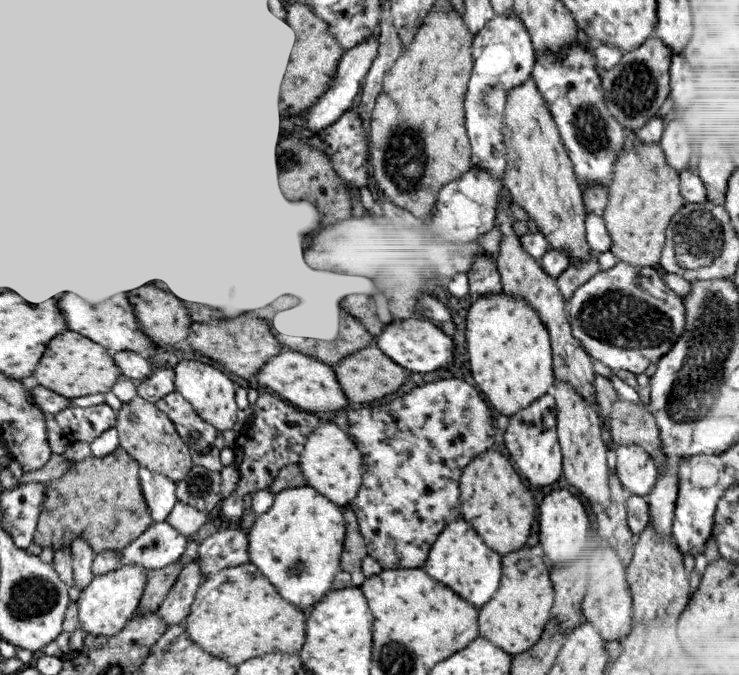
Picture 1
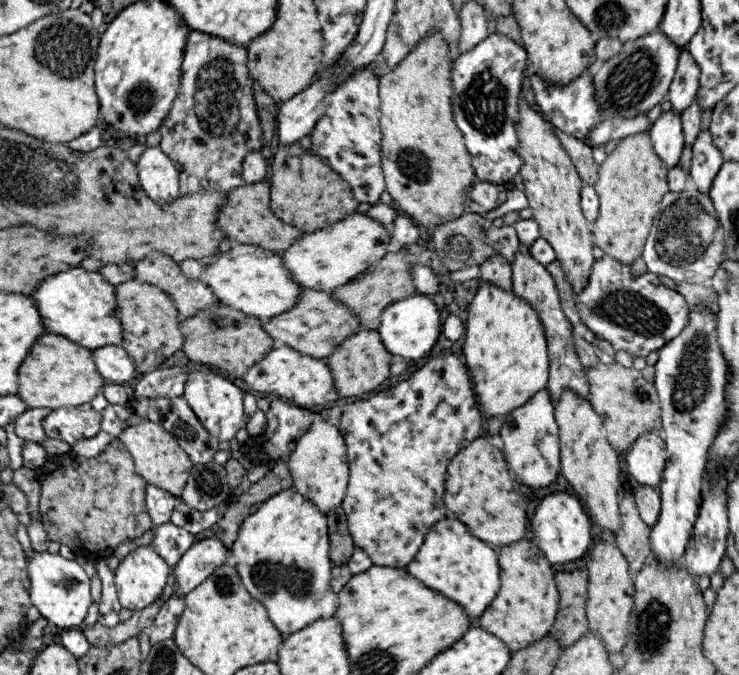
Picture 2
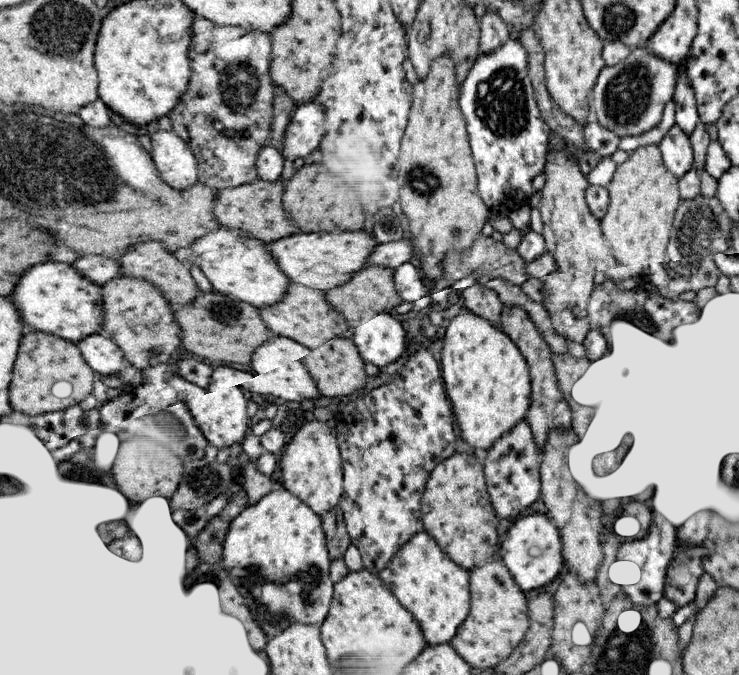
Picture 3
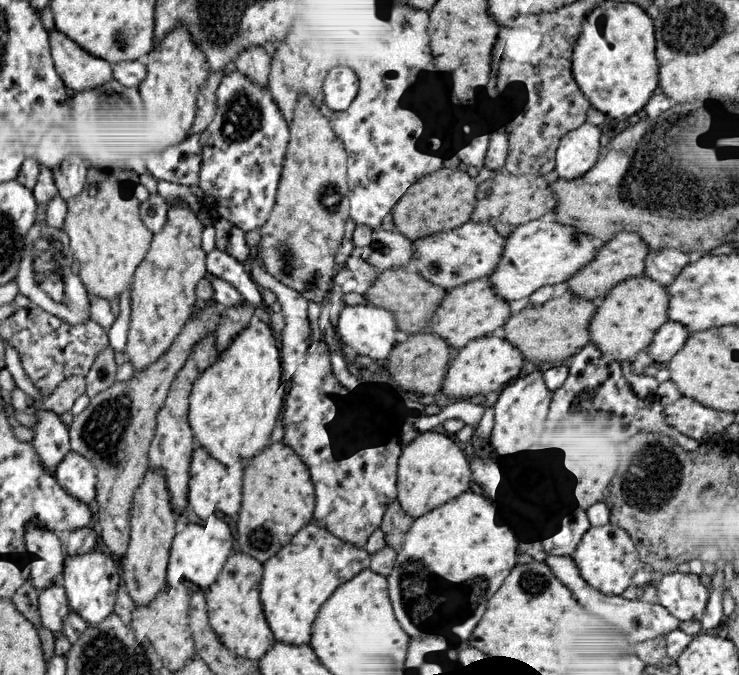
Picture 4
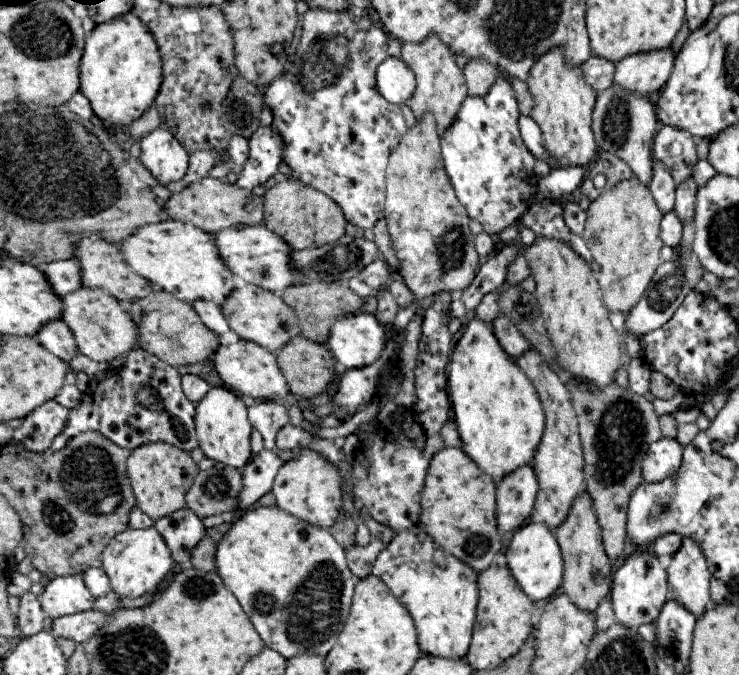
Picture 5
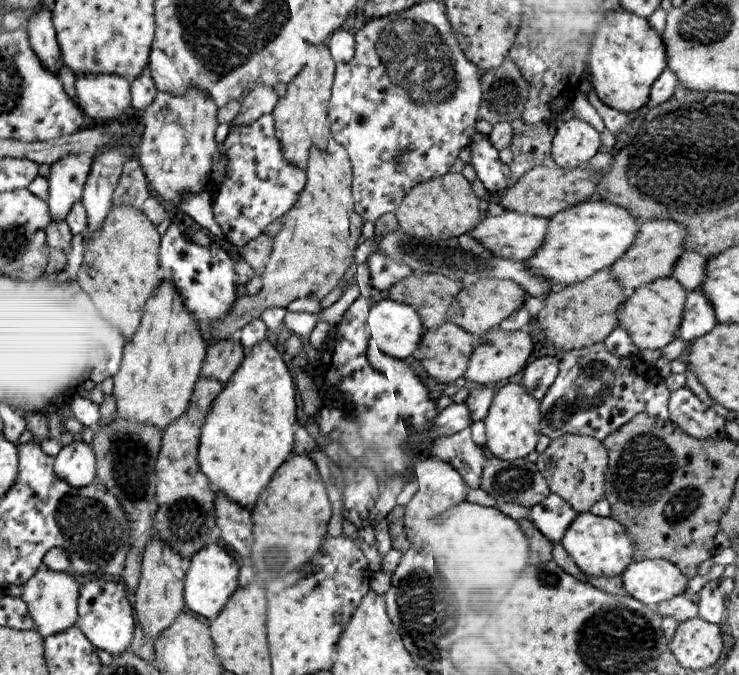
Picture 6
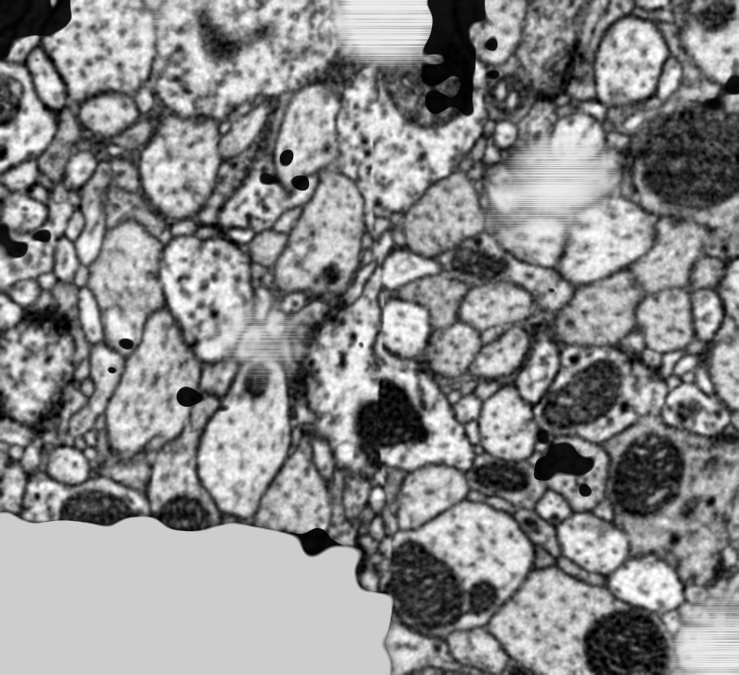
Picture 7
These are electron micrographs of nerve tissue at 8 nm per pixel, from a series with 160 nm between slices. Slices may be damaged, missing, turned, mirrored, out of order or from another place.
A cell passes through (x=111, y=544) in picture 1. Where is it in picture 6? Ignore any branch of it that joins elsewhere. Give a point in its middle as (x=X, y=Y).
(x=668, y=490)

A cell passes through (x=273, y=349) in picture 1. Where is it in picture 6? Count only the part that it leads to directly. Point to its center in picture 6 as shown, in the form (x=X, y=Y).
(x=581, y=314)

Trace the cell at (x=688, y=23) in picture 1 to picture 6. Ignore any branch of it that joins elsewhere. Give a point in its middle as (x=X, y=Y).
(x=103, y=97)

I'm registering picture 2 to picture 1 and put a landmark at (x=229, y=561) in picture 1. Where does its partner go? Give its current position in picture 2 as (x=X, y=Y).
(x=221, y=565)

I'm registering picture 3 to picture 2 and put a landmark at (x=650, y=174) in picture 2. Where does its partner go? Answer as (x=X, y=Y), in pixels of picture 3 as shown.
(x=662, y=171)

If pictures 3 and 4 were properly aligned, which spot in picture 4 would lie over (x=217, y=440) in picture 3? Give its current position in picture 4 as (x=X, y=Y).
(x=522, y=440)

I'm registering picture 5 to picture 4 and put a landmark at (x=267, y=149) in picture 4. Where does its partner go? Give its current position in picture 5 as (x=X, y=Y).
(x=467, y=142)

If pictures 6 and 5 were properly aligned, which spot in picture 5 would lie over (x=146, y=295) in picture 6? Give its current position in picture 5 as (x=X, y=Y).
(x=594, y=284)

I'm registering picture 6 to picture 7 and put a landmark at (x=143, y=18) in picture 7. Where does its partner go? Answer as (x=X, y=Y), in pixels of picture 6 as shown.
(x=143, y=12)

